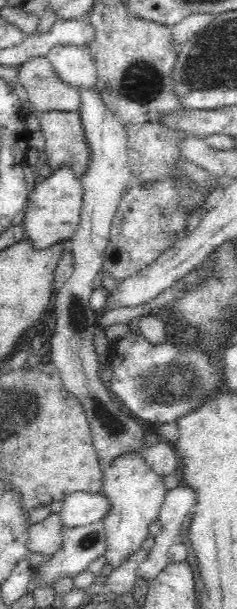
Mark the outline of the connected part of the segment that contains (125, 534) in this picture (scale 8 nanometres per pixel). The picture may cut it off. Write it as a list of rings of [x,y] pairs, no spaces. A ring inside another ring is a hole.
[[[126,453],[109,465],[101,465],[103,470],[103,489],[101,491],[110,502],[110,511],[102,523],[105,525],[107,550],[104,554],[106,564],[118,568],[141,550],[141,545],[149,536],[150,524],[158,518],[167,489],[163,477],[150,470],[142,455]]]

